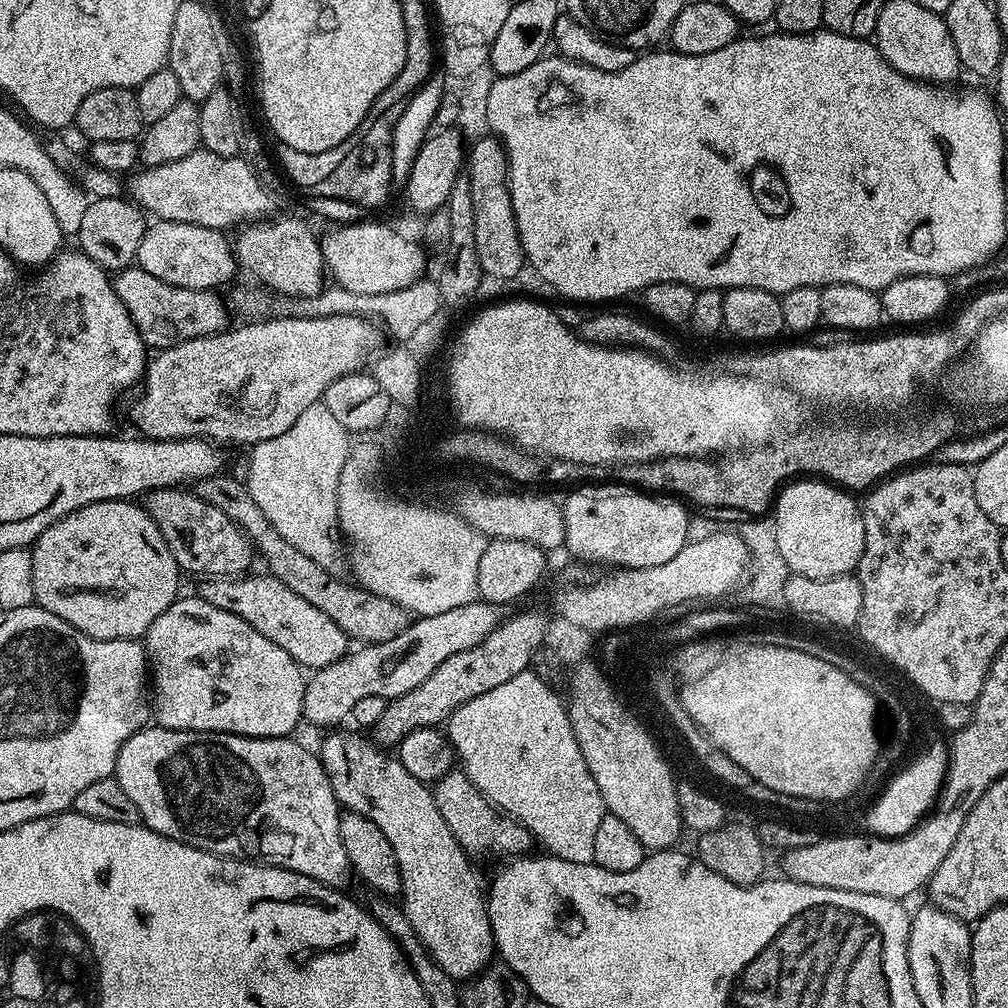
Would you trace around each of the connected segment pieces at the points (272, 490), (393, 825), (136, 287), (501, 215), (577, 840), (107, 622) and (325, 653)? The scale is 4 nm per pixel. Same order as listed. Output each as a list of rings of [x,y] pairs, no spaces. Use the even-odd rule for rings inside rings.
[[[321,402],[306,406],[286,434],[251,445],[248,456],[246,483],[258,510],[294,550],[314,558],[333,578],[346,568],[346,548],[338,527],[340,475],[352,446],[346,426],[337,422]]]
[[[332,730],[327,733],[328,736],[325,738],[324,741],[321,742],[320,748],[318,747],[318,755],[320,757],[320,761],[322,762],[322,766],[326,770],[326,778],[330,778],[330,786],[334,790],[334,794],[336,795],[336,801],[340,803],[341,809],[350,811],[350,812],[357,812],[358,814],[362,814],[363,816],[368,816],[369,818],[372,819],[374,822],[374,826],[378,826],[378,830],[382,830],[382,834],[386,834],[386,839],[390,842],[390,846],[394,846],[394,858],[398,858],[398,870],[400,871],[400,891],[399,895],[401,897],[404,896],[404,900],[402,899],[402,907],[404,910],[404,913],[406,914],[406,918],[410,922],[410,926],[414,926],[414,934],[418,934],[418,938],[422,942],[422,946],[426,946],[426,950],[432,955],[434,958],[434,962],[438,962],[438,966],[442,966],[442,970],[446,970],[446,974],[450,974],[453,978],[453,980],[457,982],[467,982],[477,976],[480,975],[481,972],[484,971],[485,968],[488,967],[489,964],[493,963],[494,960],[494,953],[496,952],[496,943],[494,942],[494,934],[492,933],[492,927],[490,926],[490,918],[488,917],[488,906],[486,903],[486,896],[485,893],[482,891],[482,884],[480,888],[480,880],[478,877],[476,877],[476,872],[474,869],[472,869],[472,864],[473,861],[470,859],[469,853],[465,852],[464,847],[461,846],[461,844],[456,841],[454,838],[454,834],[450,830],[450,826],[446,822],[446,818],[442,818],[442,810],[438,810],[438,806],[436,805],[436,798],[433,792],[433,789],[429,787],[425,781],[419,780],[418,778],[414,778],[414,774],[410,774],[410,770],[406,770],[406,766],[402,766],[402,762],[392,753],[392,756],[390,753],[391,751],[385,750],[381,745],[373,742],[371,739],[368,740],[364,736],[359,736],[364,735],[361,734],[359,731],[356,732],[340,732],[344,730]]]
[[[129,266],[115,273],[116,293],[126,306],[138,334],[152,350],[172,348],[199,336],[213,336],[229,327],[228,308],[221,293],[207,288],[183,288],[162,282],[154,274],[146,274],[139,266]]]
[[[487,134],[476,145],[471,145],[466,156],[466,169],[469,172],[470,186],[472,187],[474,206],[474,242],[477,244],[477,254],[483,271],[493,276],[496,280],[508,280],[511,276],[519,274],[526,268],[522,242],[518,234],[518,226],[512,209],[512,199],[508,193],[508,155],[504,152],[504,145],[500,143],[495,135]]]
[[[529,670],[518,674],[510,682],[506,682],[502,686],[494,686],[494,690],[490,690],[486,694],[478,694],[478,698],[470,698],[468,702],[462,706],[458,706],[458,710],[454,710],[452,717],[446,722],[446,735],[454,749],[455,755],[462,763],[462,771],[468,775],[470,782],[483,796],[486,797],[489,804],[493,808],[499,810],[505,817],[511,818],[521,828],[528,831],[529,836],[533,837],[537,845],[541,844],[541,849],[547,850],[551,855],[562,858],[566,862],[574,862],[575,864],[591,864],[594,861],[594,837],[598,830],[598,822],[602,822],[602,818],[606,814],[604,799],[598,790],[598,782],[593,783],[589,779],[588,772],[585,772],[584,761],[577,752],[576,738],[572,723],[568,718],[568,709],[565,701],[556,697],[557,689],[548,685],[542,678],[538,678]]]
[[[103,500],[82,506],[70,514],[66,514],[58,522],[50,525],[45,532],[31,545],[32,565],[34,566],[34,601],[41,608],[50,610],[62,622],[74,626],[82,634],[99,640],[134,640],[143,637],[148,627],[181,595],[180,579],[182,573],[174,554],[170,554],[170,546],[166,546],[166,538],[162,538],[162,530],[158,530],[156,523],[150,518],[150,514],[139,503],[127,500]]]
[[[271,574],[252,575],[205,579],[201,583],[204,585],[198,588],[198,594],[210,602],[210,606],[218,606],[218,610],[230,610],[230,614],[238,614],[238,618],[250,622],[258,634],[270,638],[274,646],[282,646],[282,650],[286,650],[286,654],[290,654],[290,658],[294,658],[294,662],[298,662],[305,670],[325,668],[348,655],[348,636],[331,618],[322,614],[322,610],[310,606],[306,598],[294,594],[294,590],[289,590]]]

